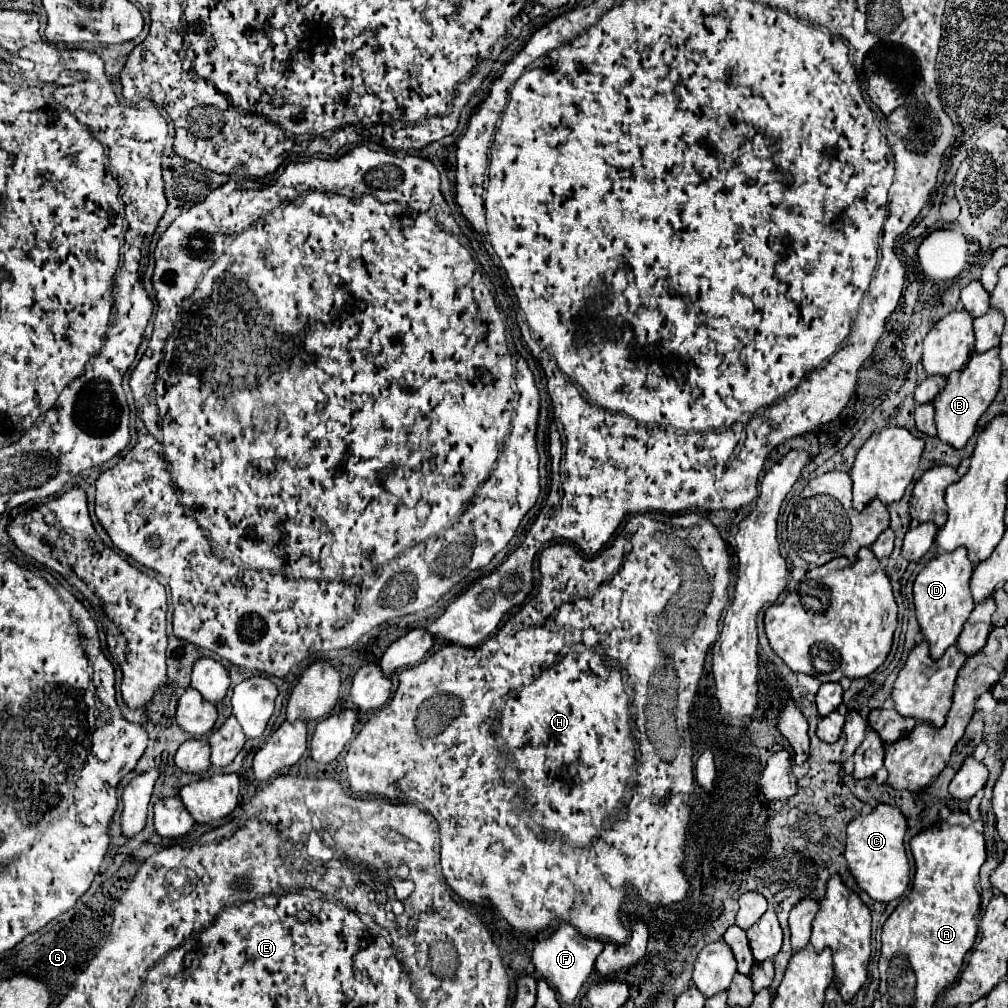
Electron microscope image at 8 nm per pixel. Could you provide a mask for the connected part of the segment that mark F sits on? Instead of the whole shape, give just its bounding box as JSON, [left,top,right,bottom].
[532,922,604,1004]

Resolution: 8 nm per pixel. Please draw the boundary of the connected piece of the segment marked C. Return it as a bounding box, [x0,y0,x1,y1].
[844,804,910,902]

